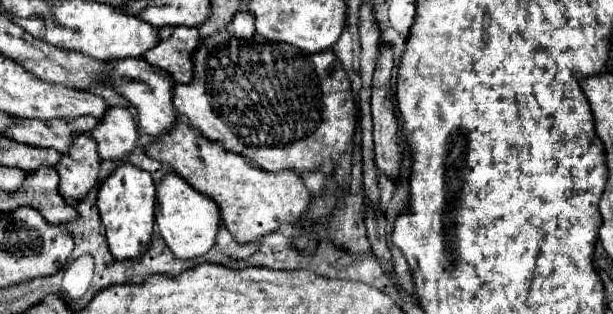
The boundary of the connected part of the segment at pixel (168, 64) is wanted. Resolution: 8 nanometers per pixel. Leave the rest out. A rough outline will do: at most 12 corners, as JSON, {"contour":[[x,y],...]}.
{"contour":[[162,27],[144,53],[178,83],[192,81],[196,27]]}

